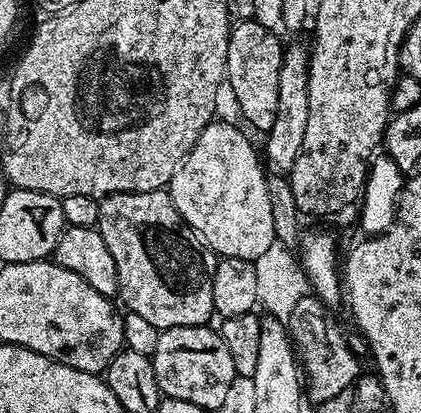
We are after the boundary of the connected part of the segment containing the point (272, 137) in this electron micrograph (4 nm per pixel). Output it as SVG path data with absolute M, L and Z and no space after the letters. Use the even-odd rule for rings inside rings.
M293 45L284 50L281 55L281 70L279 71L279 107L275 107L275 123L271 123L271 127L264 134L265 137L265 153L263 149L263 161L267 166L269 173L280 173L282 175L288 175L291 171L291 167L295 167L295 159L299 159L299 151L303 151L303 135L307 131L307 107L309 106L309 54L310 50L305 49L301 45Z

